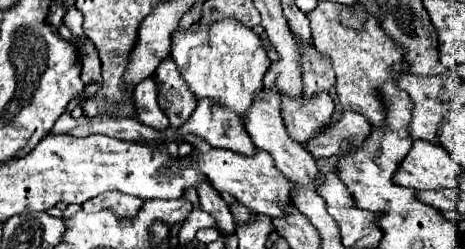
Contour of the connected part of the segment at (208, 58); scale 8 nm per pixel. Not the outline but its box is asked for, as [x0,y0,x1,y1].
[172,20,270,122]

